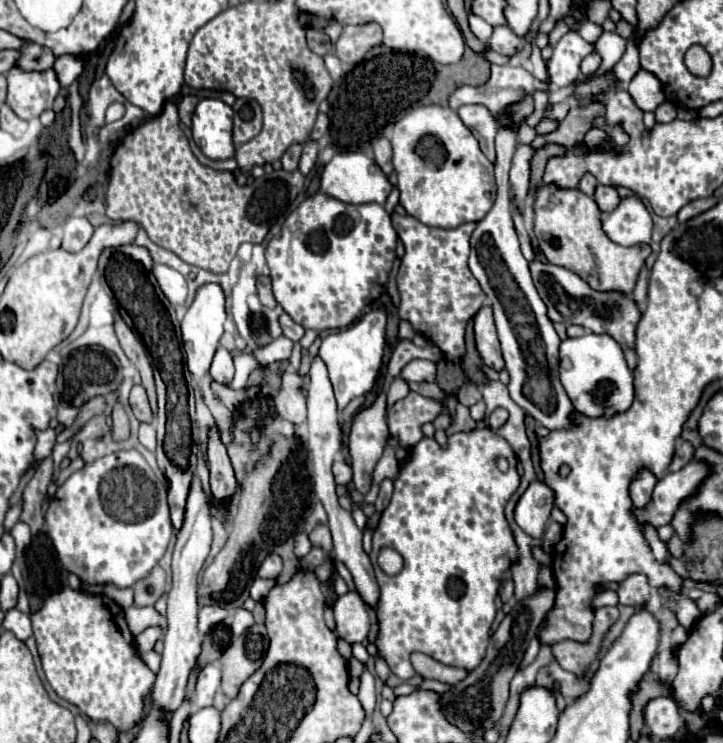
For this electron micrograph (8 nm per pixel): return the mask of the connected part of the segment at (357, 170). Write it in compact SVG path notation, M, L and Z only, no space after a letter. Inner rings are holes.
M340 152L336 154L322 172L322 190L332 198L338 198L348 204L364 204L364 202L378 202L386 204L386 198L392 190L388 176L374 164L374 158L366 156L364 152Z

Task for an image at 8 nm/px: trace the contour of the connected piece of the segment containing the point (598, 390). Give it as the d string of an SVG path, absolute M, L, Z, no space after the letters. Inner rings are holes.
M588 332L578 338L568 338L560 344L560 356L572 362L570 370L560 370L560 380L578 412L588 418L600 418L630 408L634 398L632 372L626 364L622 346L612 336Z

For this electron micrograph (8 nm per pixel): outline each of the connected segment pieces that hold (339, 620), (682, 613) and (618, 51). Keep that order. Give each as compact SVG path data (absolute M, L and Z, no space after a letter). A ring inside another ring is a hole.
M346 592L338 598L338 602L334 604L334 618L336 630L342 640L346 640L348 644L366 640L370 632L370 616L358 592Z
M686 598L682 604L680 604L680 610L678 610L678 622L684 626L684 628L692 628L698 620L700 620L700 612L698 608L694 606L694 602L690 598Z
M604 32L598 42L596 42L596 52L600 56L604 56L600 68L596 72L592 72L590 76L580 76L580 80L588 80L588 78L594 78L594 76L600 76L602 72L606 72L608 68L614 66L614 62L620 60L626 49L626 40L622 36L618 36L616 32Z

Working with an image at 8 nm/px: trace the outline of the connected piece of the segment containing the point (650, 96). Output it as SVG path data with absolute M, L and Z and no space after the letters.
M642 68L634 74L634 80L630 80L628 92L634 98L636 106L644 112L654 112L656 106L664 102L662 84L658 84L658 78L652 72L646 72Z

